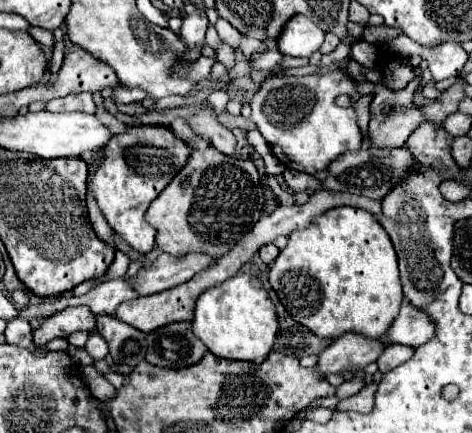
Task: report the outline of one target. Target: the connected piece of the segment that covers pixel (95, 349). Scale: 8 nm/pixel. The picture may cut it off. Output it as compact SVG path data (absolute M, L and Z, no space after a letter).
M91 333L91 337L89 337L85 349L87 349L87 353L89 353L95 361L105 359L107 353L109 353L109 351L107 351L107 343L103 341L103 337L101 337L99 333Z

